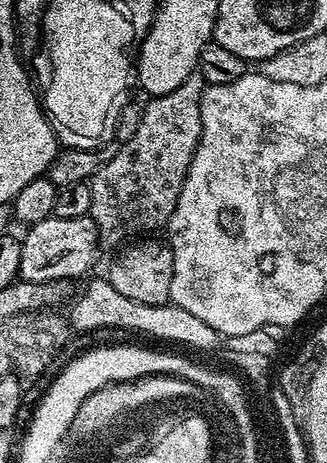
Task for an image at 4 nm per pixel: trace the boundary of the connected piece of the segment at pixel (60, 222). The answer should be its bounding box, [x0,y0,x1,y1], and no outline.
[19,215,102,282]

